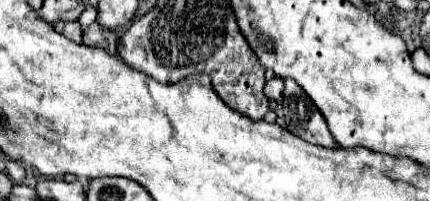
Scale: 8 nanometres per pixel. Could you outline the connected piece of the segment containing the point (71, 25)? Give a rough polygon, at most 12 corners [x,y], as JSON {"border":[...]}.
{"border":[[79,22],[57,24],[57,30],[63,32],[69,40],[81,42]]}

